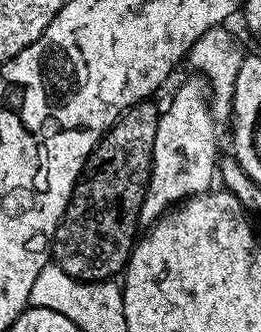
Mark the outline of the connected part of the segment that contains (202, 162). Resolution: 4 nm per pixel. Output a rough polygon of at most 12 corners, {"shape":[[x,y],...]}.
{"shape":[[202,80],[159,114],[139,220],[212,188],[215,128]]}

